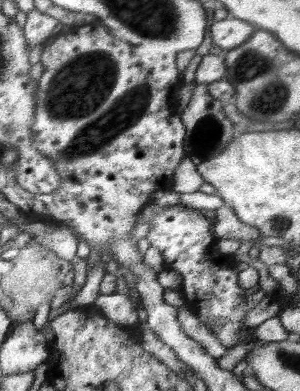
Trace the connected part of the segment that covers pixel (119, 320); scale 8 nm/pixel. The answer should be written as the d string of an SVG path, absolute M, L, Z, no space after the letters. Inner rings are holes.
M99 293L94 308L117 325L131 328L139 323L138 312L126 295Z

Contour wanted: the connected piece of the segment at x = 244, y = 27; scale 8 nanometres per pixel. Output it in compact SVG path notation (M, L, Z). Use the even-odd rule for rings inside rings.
M225 18L216 20L210 26L210 36L213 44L217 44L224 50L232 50L236 46L242 46L244 42L256 32L256 26L236 20L236 18Z

